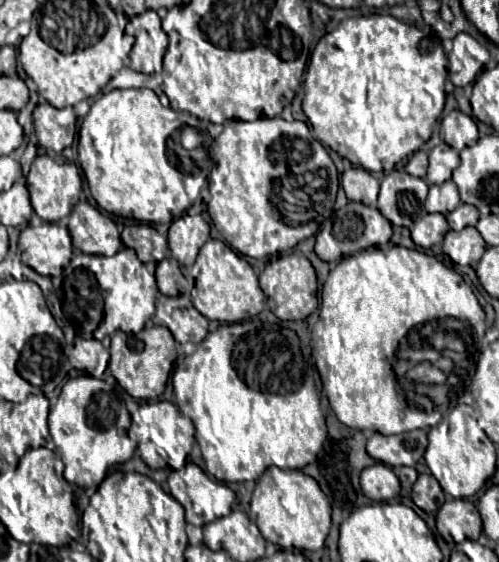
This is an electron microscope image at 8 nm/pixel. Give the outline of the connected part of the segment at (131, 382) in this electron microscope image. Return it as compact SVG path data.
M149 326L139 334L115 332L111 336L111 360L109 370L133 398L137 400L157 400L169 380L173 362L177 358L177 344L173 334L165 326Z

